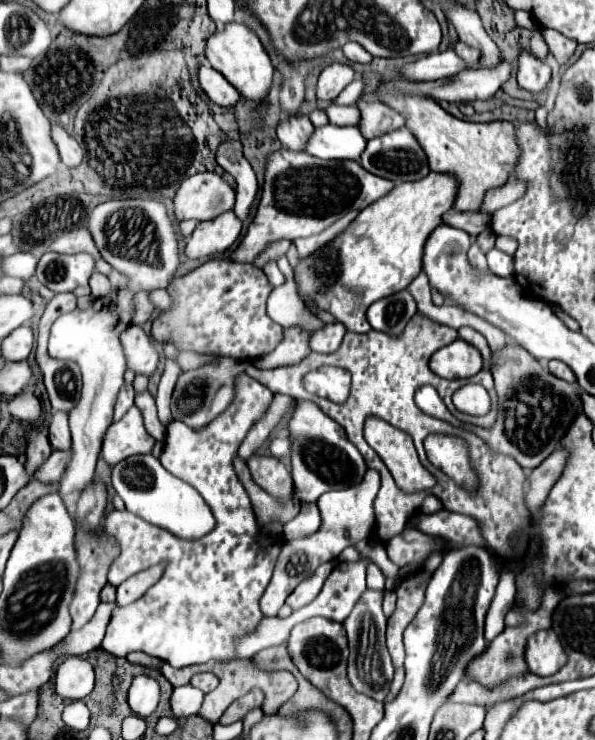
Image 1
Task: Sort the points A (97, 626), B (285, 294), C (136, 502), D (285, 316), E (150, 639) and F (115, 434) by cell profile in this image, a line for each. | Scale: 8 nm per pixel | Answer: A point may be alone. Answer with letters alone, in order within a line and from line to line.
A
B D
C
E
F

